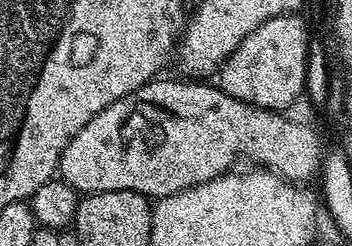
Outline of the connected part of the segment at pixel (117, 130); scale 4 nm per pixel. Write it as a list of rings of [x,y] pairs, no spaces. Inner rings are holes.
[[[156,79],[137,91],[117,99],[105,107],[63,149],[57,170],[58,180],[69,183],[76,193],[105,191],[137,191],[148,199],[168,197],[211,181],[232,168],[238,157],[252,157],[256,166],[266,167],[276,177],[288,183],[307,183],[320,172],[325,145],[319,142],[311,125],[298,125],[287,115],[270,109],[258,109],[233,99],[215,83],[200,83],[195,79],[163,81]]]

